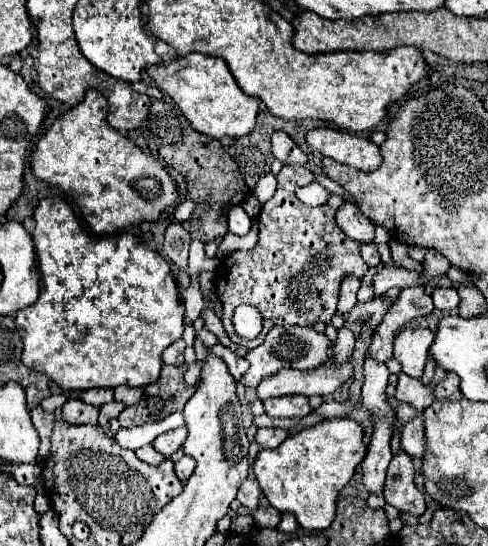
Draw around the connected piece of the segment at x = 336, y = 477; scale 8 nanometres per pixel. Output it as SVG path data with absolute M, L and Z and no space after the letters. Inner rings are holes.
M333 418L291 434L273 450L259 450L253 472L273 508L293 514L305 530L325 530L335 518L339 490L351 480L365 452L363 428L351 418Z

